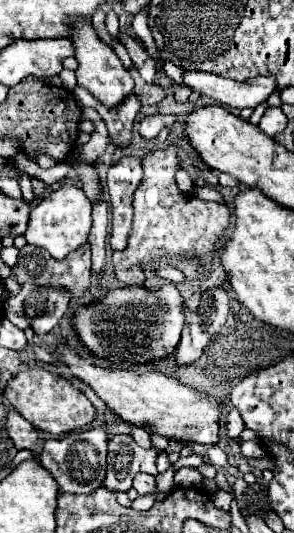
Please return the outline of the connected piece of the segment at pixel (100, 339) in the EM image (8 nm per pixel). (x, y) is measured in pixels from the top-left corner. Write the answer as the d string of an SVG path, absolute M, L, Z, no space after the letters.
M172 284L156 290L130 286L108 292L106 298L96 304L96 308L78 308L72 322L84 346L94 354L106 356L112 362L144 364L148 360L152 362L172 354L172 350L178 346L182 332L182 306L184 300Z

